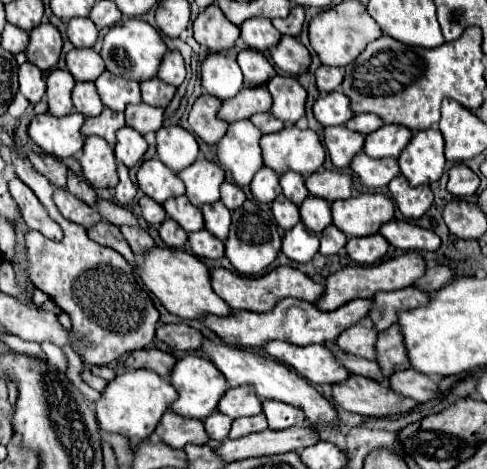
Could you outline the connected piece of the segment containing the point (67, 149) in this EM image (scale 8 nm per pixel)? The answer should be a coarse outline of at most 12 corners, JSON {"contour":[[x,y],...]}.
{"contour":[[43,113],[27,135],[45,155],[65,159],[83,147],[85,117]]}

